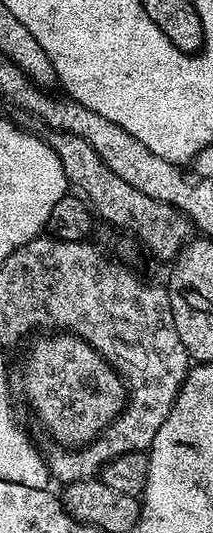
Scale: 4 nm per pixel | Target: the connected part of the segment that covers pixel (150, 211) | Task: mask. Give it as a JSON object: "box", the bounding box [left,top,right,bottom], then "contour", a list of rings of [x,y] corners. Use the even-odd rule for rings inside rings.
{"box":[46,131,194,261],"contour":[[[49,131],[46,139],[58,154],[62,170],[66,170],[69,189],[81,200],[87,200],[99,219],[101,216],[114,227],[133,232],[158,259],[175,261],[194,232],[194,225],[188,217],[174,206],[158,202],[158,198],[150,198],[150,194],[142,194],[142,190],[134,190],[134,186],[122,182],[122,178],[118,178],[118,174],[114,174],[114,170],[110,170],[98,154],[94,154],[94,146],[90,146],[86,138],[78,138],[78,134]]]}

